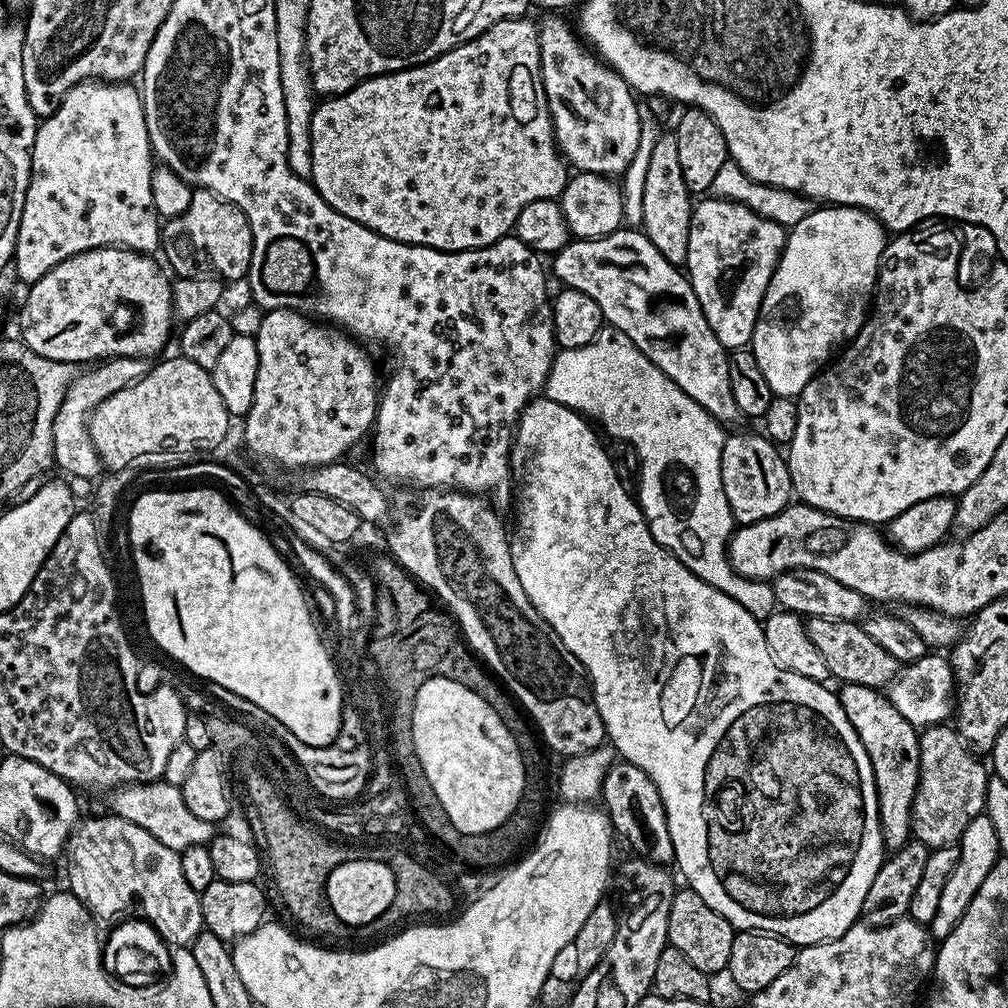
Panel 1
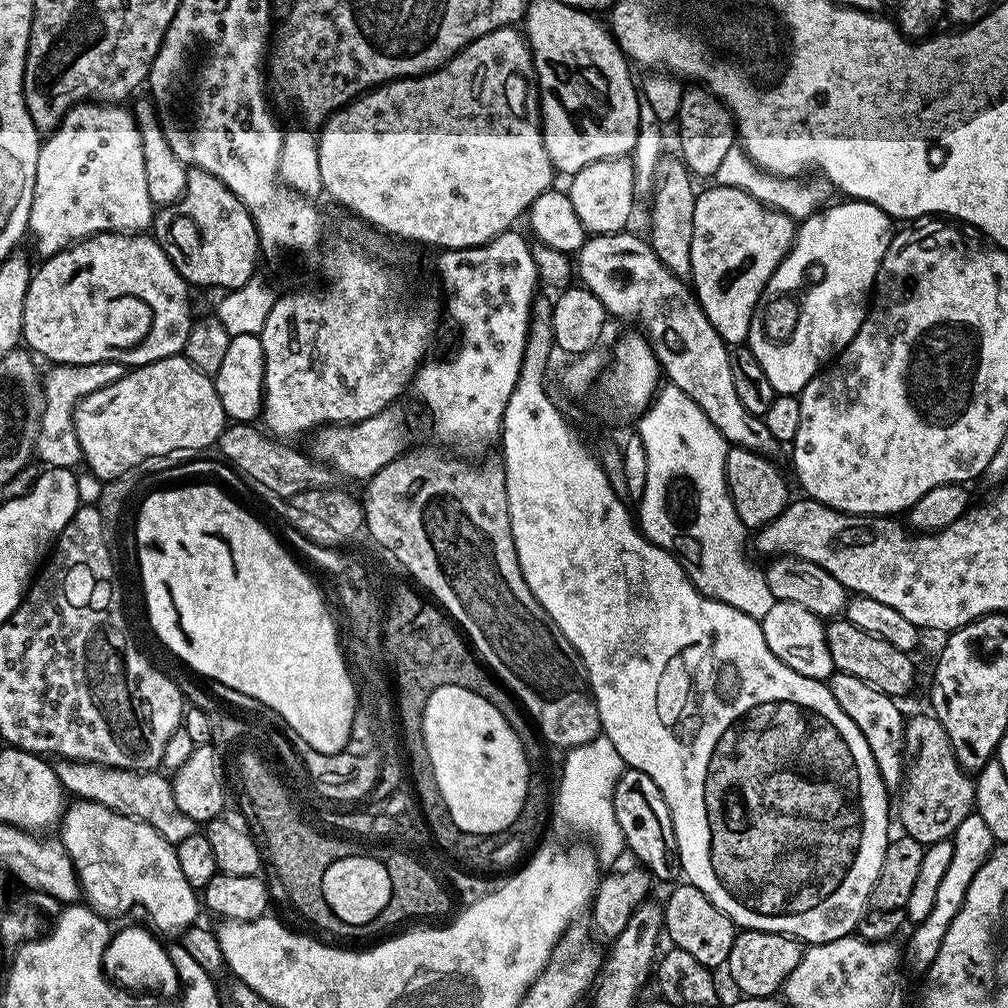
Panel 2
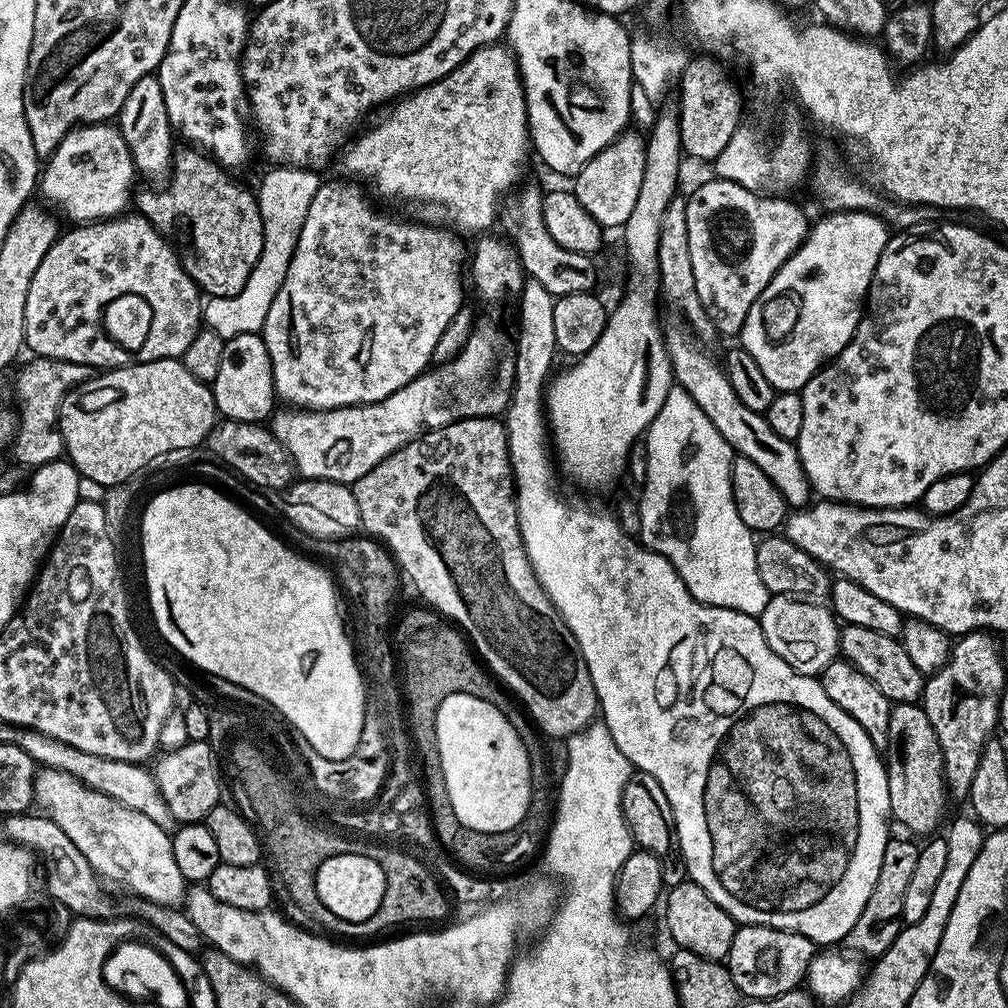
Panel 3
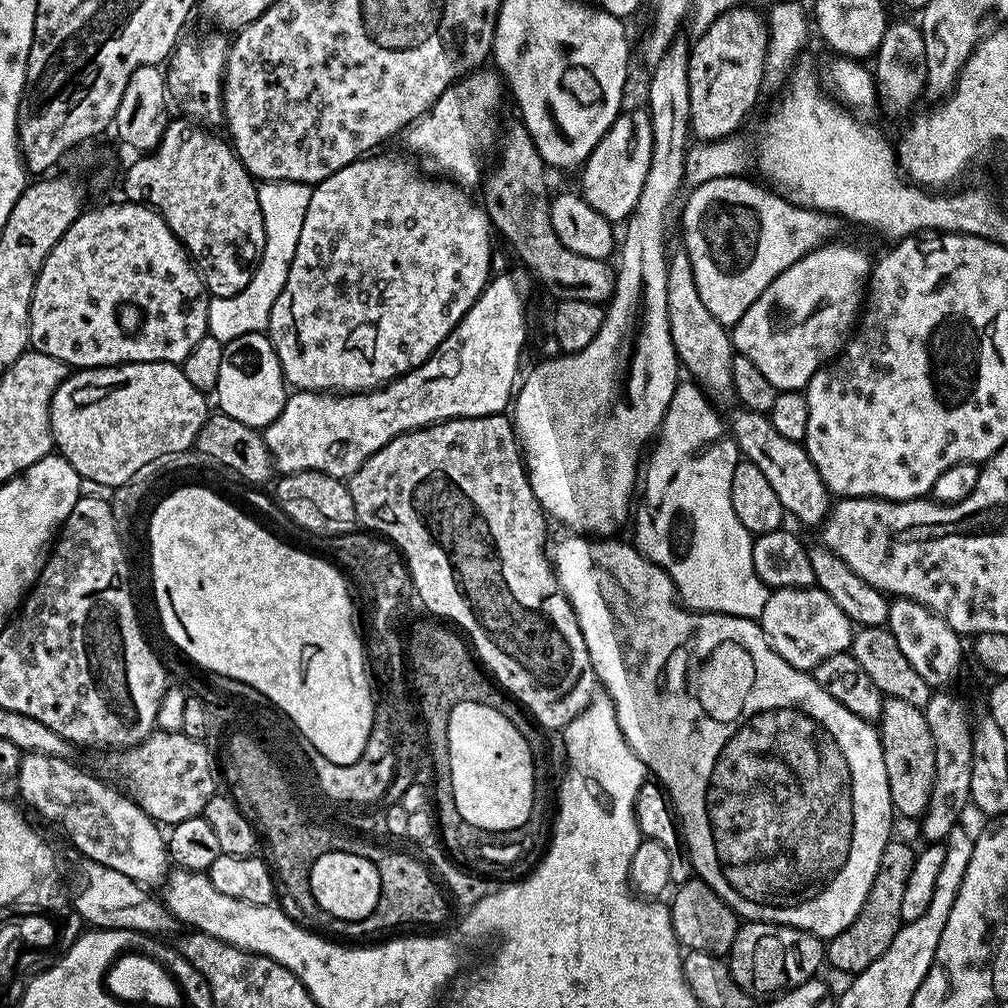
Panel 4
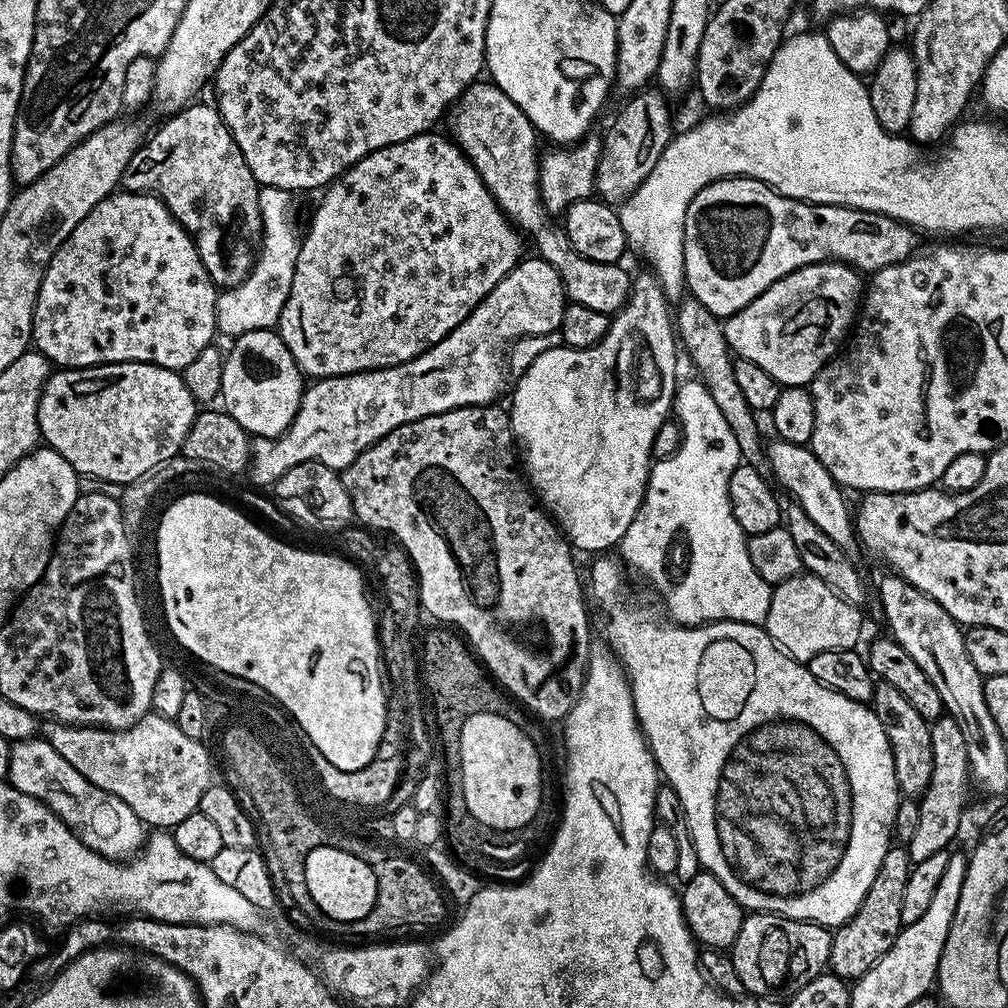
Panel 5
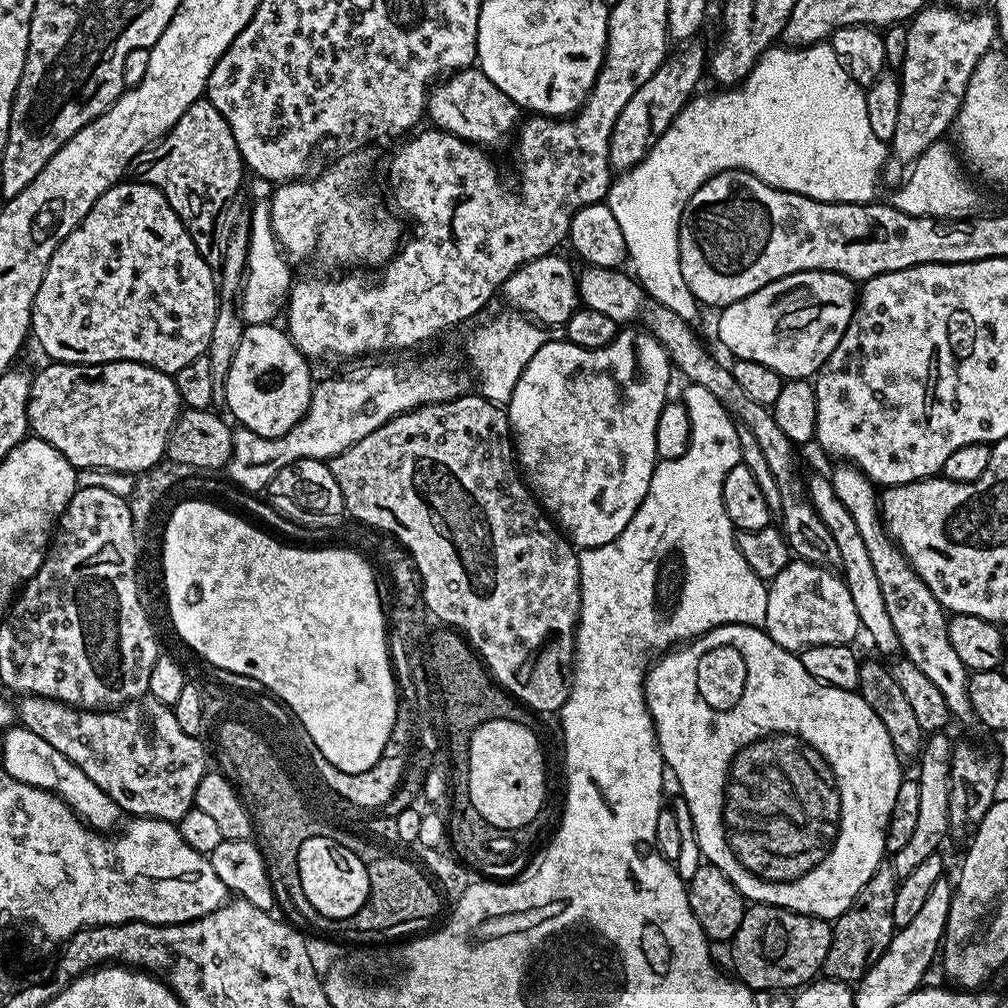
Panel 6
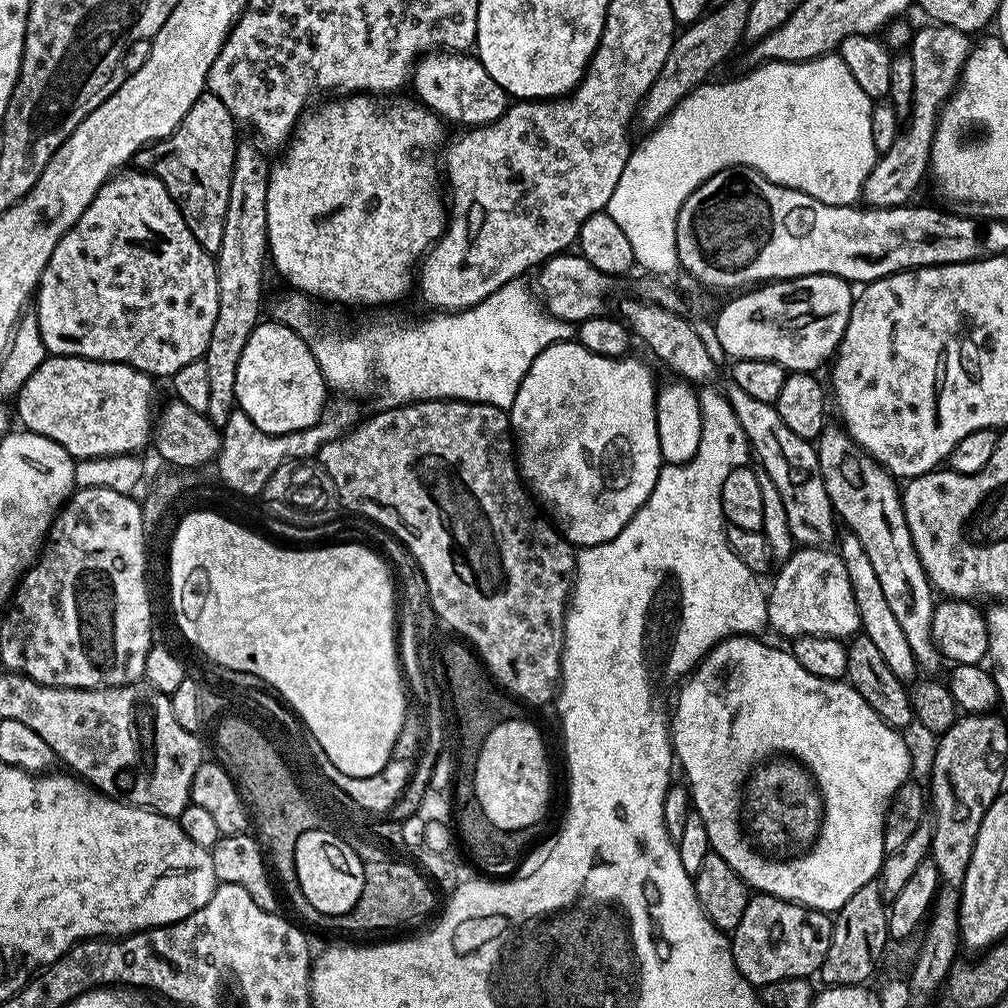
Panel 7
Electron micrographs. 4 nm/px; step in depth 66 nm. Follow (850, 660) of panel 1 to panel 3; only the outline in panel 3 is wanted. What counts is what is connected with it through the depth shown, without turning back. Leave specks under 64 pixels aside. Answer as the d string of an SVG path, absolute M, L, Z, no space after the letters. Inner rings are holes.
M844 624L840 630L839 655L851 660L852 665L862 670L862 674L866 674L866 678L870 678L870 682L874 682L874 686L878 686L878 690L882 690L882 694L886 694L893 704L915 704L923 697L925 673L910 662L910 654L906 654L903 643L897 637L875 632L865 626Z

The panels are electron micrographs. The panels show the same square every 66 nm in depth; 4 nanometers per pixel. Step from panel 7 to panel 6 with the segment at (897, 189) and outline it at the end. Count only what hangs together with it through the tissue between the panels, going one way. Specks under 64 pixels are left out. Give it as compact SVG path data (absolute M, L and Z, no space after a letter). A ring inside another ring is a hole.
M925 6L907 21L905 60L898 69L900 82L900 101L898 102L898 123L894 130L894 138L890 141L890 155L882 173L883 183L896 186L905 179L906 170L911 169L918 157L930 150L934 142L945 139L955 125L956 115L964 101L966 86L970 82L970 74L974 74L974 66L986 53L993 51L998 40L996 17L988 10L961 10Z

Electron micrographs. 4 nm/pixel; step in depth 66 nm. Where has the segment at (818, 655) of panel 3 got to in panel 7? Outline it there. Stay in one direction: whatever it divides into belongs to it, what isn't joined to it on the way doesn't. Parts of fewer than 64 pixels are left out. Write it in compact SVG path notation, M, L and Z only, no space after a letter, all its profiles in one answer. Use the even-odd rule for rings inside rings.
M797 547L787 561L779 565L780 573L776 576L772 588L767 593L768 623L771 631L781 632L787 638L798 636L834 636L852 638L861 631L858 606L855 604L854 590L851 589L850 577L843 565L839 551L827 547Z

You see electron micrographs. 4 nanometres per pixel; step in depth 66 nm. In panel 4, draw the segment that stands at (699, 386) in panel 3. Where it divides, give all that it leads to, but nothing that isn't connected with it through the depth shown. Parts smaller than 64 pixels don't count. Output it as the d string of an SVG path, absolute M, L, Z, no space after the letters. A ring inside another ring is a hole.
M740 410L732 424L730 420L730 435L743 459L762 470L762 475L770 482L774 494L778 494L778 502L782 502L789 517L797 516L804 524L823 525L830 511L830 493L801 441L782 438L765 413L747 410Z

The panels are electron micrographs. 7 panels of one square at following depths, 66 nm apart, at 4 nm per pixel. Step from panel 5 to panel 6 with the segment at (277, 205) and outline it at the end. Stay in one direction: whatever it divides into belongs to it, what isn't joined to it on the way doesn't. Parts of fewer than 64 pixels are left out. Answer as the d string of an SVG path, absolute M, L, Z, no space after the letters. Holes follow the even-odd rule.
M267 203L260 204L257 206L256 209L253 210L252 212L252 220L250 219L250 231L248 233L248 272L244 276L244 287L240 289L240 294L238 297L238 307L240 310L240 316L243 318L245 325L250 325L250 324L271 324L273 321L275 321L277 318L275 317L276 315L279 314L281 315L282 309L287 305L288 303L288 293L291 292L292 286L294 283L294 275L292 276L292 272L290 269L289 261L286 259L279 242L276 240L276 236L272 232L272 217L270 215L270 208Z

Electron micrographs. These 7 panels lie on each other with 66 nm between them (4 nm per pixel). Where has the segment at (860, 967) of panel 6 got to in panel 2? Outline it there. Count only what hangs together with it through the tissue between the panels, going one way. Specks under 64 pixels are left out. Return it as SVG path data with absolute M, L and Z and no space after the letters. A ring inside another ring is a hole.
M903 834L897 836L897 840L896 837L889 839L882 858L882 870L878 870L878 882L874 882L864 912L856 923L856 932L864 940L891 941L892 935L906 924L906 902L910 902L911 890L918 879L918 866L922 866L925 845Z

